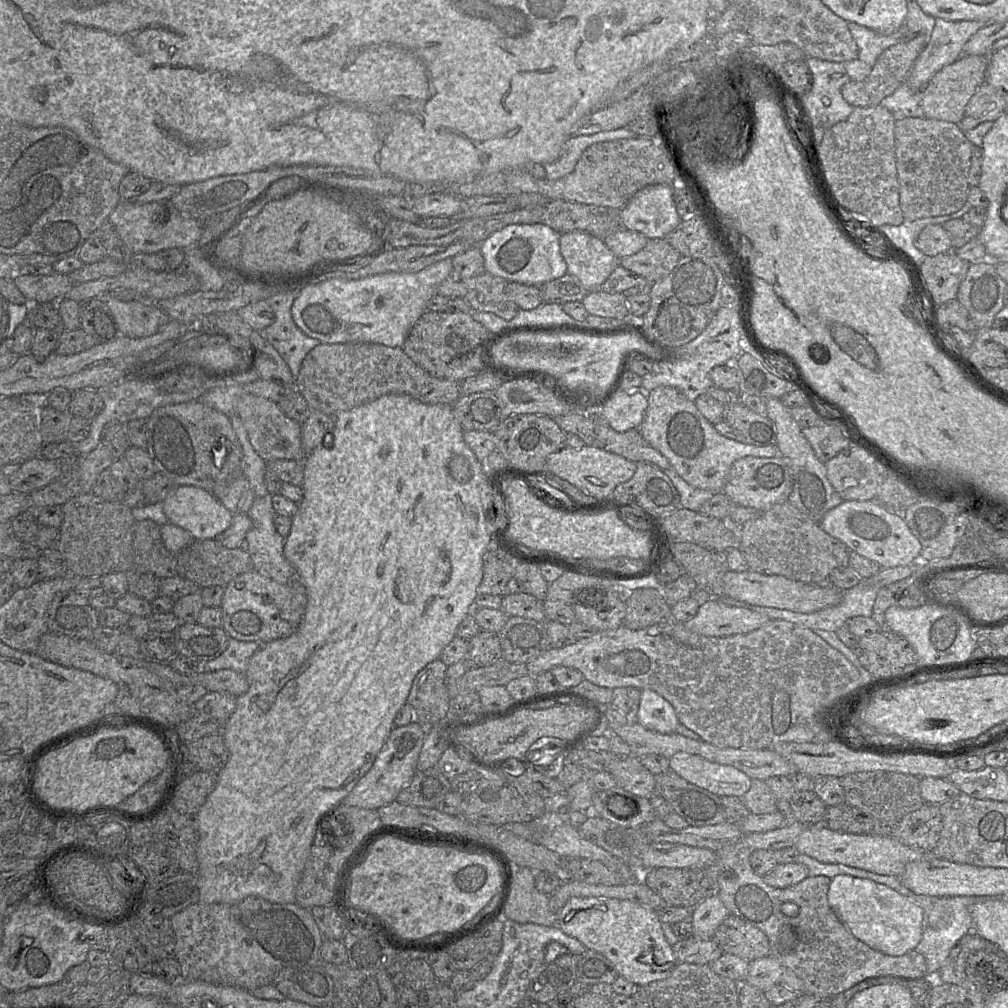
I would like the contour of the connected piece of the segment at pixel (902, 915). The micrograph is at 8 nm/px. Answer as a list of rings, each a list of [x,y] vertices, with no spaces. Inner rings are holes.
[[[837,875],[830,881],[828,903],[855,938],[886,955],[904,955],[914,950],[922,938],[925,927],[923,909],[883,884],[850,875]]]

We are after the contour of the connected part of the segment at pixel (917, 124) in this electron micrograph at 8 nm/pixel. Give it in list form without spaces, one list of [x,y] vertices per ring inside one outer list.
[[[931,118],[895,122],[896,168],[900,207],[907,220],[950,215],[965,205],[970,185],[972,143],[955,123]]]

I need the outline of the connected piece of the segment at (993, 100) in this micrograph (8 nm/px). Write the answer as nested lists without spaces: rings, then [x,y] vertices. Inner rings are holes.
[[[986,81],[978,88],[965,108],[965,116],[980,122],[995,121],[1006,113],[1006,102],[1002,95]]]

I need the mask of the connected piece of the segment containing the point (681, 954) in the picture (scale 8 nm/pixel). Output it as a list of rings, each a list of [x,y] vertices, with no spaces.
[[[695,937],[678,941],[673,951],[679,963],[710,964],[724,953],[714,939],[700,940]]]

